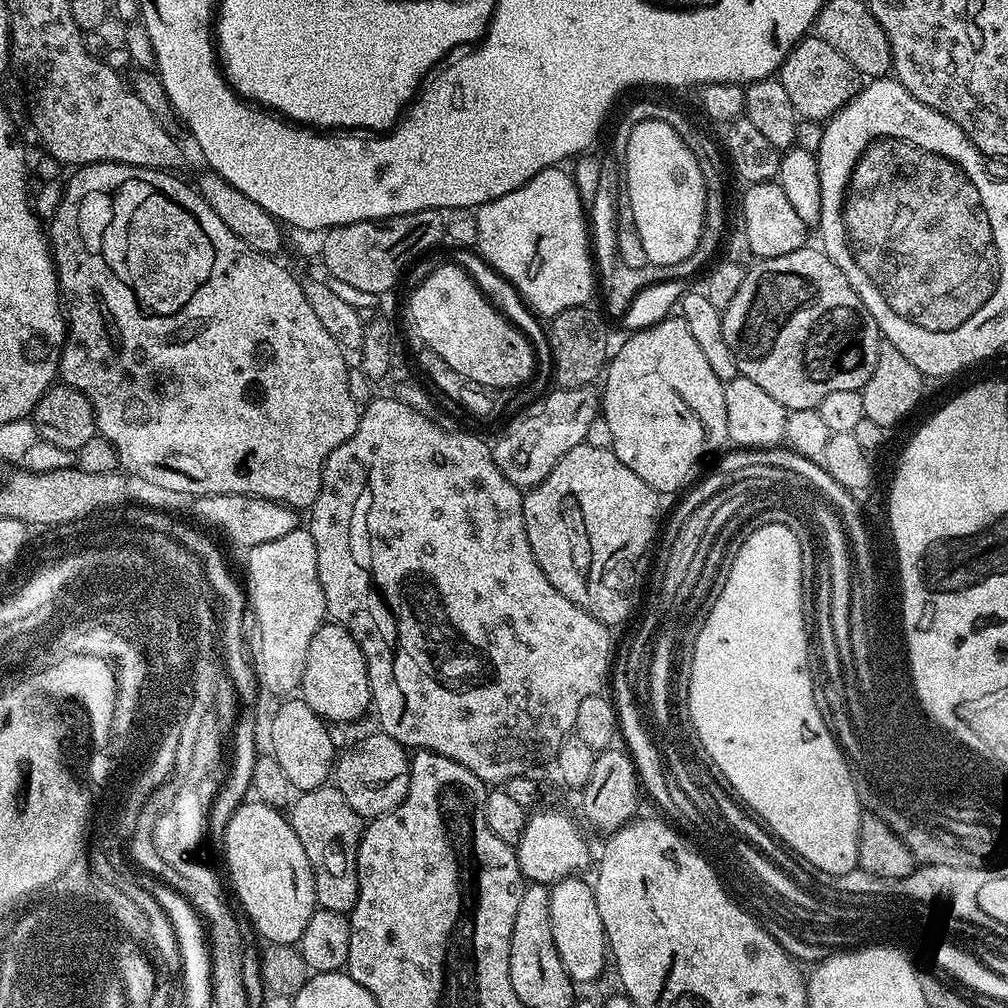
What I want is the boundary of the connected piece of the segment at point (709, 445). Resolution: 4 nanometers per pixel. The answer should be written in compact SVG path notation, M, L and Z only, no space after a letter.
M671 314L656 325L633 331L628 337L617 352L615 349L602 376L602 415L606 426L610 426L610 447L612 453L655 492L676 492L695 474L703 456L710 455L715 448L725 447L728 427L724 384L714 370L710 370L710 362L706 362L702 349L694 342L679 314Z

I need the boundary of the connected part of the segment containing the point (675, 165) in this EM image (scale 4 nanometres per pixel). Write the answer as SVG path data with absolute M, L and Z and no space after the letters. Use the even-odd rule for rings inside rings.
M642 121L630 130L622 161L634 226L642 238L649 264L674 266L696 252L704 233L708 191L698 161L674 127L662 121Z

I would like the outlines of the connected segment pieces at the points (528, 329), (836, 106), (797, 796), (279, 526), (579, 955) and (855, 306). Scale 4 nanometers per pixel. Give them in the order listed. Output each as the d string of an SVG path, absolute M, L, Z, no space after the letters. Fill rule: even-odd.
M460 250L455 255L455 263L459 264L472 277L473 282L480 287L481 292L523 332L524 337L528 340L528 345L532 348L534 361L532 376L525 384L521 384L519 388L515 389L508 398L507 411L512 414L519 414L529 404L533 404L535 400L539 400L541 396L545 395L546 387L544 388L544 383L550 380L552 376L552 355L550 354L550 346L548 345L545 329L542 327L541 321L530 311L528 305L521 300L520 293L513 288L512 283L505 280L500 273L495 272L483 256L472 250Z
M809 34L793 46L780 67L778 79L792 101L796 115L821 122L827 122L841 112L862 87L862 77L854 66L817 34Z
M774 523L763 525L754 533L748 533L741 540L741 544L742 550L738 550L738 558L734 558L734 566L730 566L726 586L722 586L722 594L718 594L718 602L714 602L714 606L708 611L701 632L697 636L696 645L692 649L691 665L686 672L688 673L688 704L686 703L688 718L692 721L692 728L698 734L702 746L706 746L706 754L714 758L723 783L731 789L736 799L745 808L749 808L784 845L791 848L797 857L801 856L817 873L825 872L832 875L855 873L860 863L858 842L862 819L862 811L860 812L862 796L859 791L848 796L848 783L854 779L854 774L848 770L848 764L844 761L845 753L829 721L824 721L825 713L814 702L816 688L813 685L810 663L807 660L810 635L803 622L802 551L799 550L798 538L795 537L794 530Z
M238 494L197 496L191 504L193 516L191 519L197 525L213 533L221 532L234 547L241 550L262 546L262 542L274 542L274 538L283 538L285 534L290 534L290 530L298 526L297 509L257 496L239 496Z
M579 875L565 876L550 888L550 934L554 934L554 946L566 974L570 974L573 985L588 984L604 972L604 959L610 956L608 933L602 926L602 917L598 914L598 902L591 883L579 880Z
M811 246L799 248L790 254L782 254L778 258L761 259L759 262L753 263L745 271L742 287L738 289L738 294L734 294L730 306L723 309L722 334L726 338L726 346L730 346L730 350L734 354L737 373L750 378L750 382L755 382L757 386L762 386L762 390L766 390L766 394L770 394L770 398L774 398L774 402L778 402L788 412L807 408L819 409L822 398L826 398L826 394L834 394L834 390L861 391L870 378L870 374L874 374L882 339L880 327L876 325L874 318L866 310L862 298L858 298L854 286L850 286L846 274L842 274L842 270L838 270L838 266L834 266L831 258L819 247L811 248Z

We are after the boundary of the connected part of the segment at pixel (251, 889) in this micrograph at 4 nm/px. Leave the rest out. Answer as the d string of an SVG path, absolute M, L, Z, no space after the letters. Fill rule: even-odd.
M241 803L233 811L222 837L236 896L249 922L256 927L257 937L299 945L302 930L306 930L306 922L310 922L318 907L316 883L306 850L302 850L298 834L294 834L289 817L281 809L248 803Z

